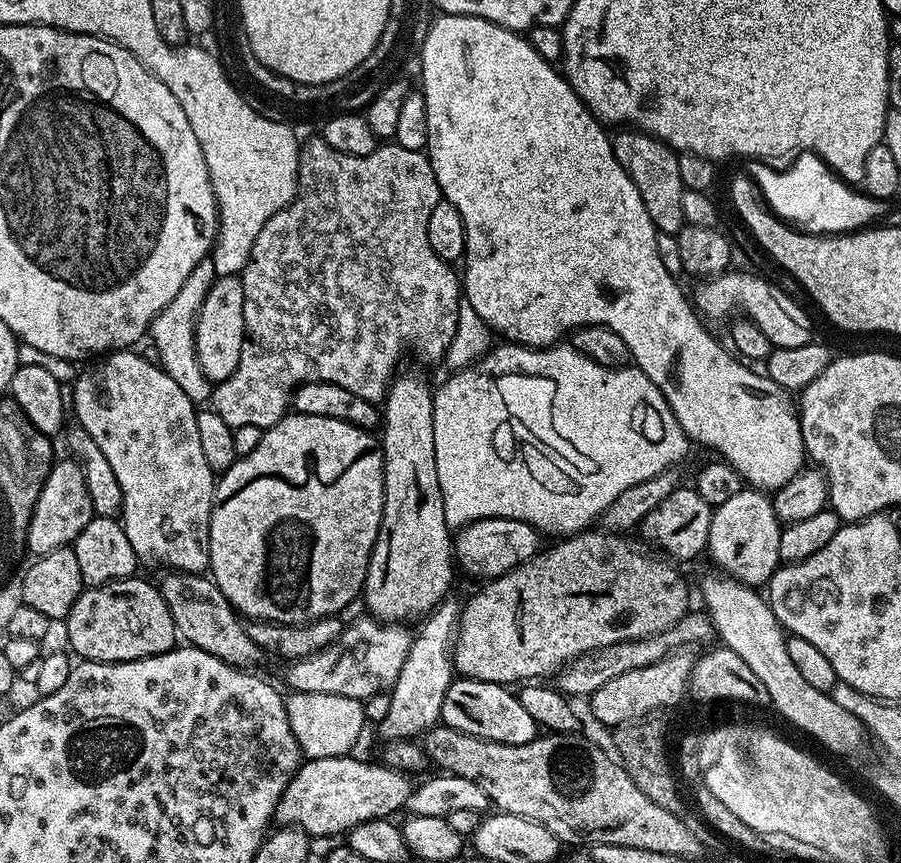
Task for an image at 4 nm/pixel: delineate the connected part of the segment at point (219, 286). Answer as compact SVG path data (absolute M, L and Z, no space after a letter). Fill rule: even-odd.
M217 275L205 294L196 315L195 329L192 333L196 350L197 365L205 379L219 382L230 378L238 366L238 358L244 345L244 287L239 275Z

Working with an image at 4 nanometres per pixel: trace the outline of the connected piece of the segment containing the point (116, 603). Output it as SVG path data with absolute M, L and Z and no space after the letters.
M136 579L112 580L108 584L85 587L66 617L68 640L72 643L73 653L76 651L80 658L88 662L122 664L131 660L145 660L148 656L157 656L174 647L178 633L163 594L155 583L147 584L144 580Z

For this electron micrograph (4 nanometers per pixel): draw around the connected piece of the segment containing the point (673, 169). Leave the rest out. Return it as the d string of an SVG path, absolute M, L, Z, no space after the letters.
M624 130L620 137L612 140L612 149L630 182L638 186L638 194L642 197L642 206L646 206L646 214L650 214L650 222L657 232L665 232L675 236L684 227L682 214L682 194L685 186L680 173L680 156L660 140L646 136L639 130Z

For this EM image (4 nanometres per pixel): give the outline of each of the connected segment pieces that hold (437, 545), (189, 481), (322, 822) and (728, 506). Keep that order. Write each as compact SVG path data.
M400 380L388 389L382 404L382 451L384 453L384 509L376 545L368 560L362 601L377 621L392 626L396 620L412 620L431 613L449 595L454 570L454 544L450 539L450 525L444 519L444 499L438 486L438 470L434 454L434 422L432 397L416 380Z
M116 350L111 354L105 355L104 360L97 368L92 368L89 372L84 372L76 380L76 389L70 392L70 404L76 407L76 416L79 427L88 432L90 438L98 444L98 449L106 456L107 462L117 475L118 486L121 487L123 496L122 523L124 533L129 539L130 546L137 561L148 564L165 564L168 570L175 570L180 574L204 574L209 571L208 567L208 550L206 540L202 533L207 529L208 516L212 513L212 494L214 491L214 474L210 466L206 466L206 458L202 455L202 445L198 442L198 422L196 421L197 405L193 404L192 399L170 378L168 373L164 372L159 363L147 360L144 356L132 352L136 350Z
M351 755L334 758L305 759L292 773L282 795L283 823L298 826L309 837L336 836L347 833L357 824L384 818L410 798L409 777L383 763L363 764Z
M741 490L713 511L706 552L712 555L713 562L724 571L721 573L725 577L747 586L767 585L780 560L778 542L781 531L781 525L772 514L771 499L760 490Z

